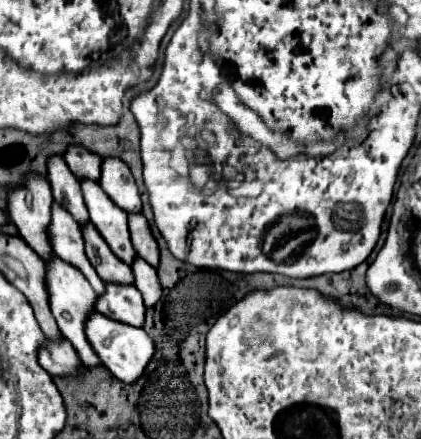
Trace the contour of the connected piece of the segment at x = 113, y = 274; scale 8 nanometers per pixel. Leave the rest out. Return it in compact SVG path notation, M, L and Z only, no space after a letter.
M89 221L83 225L83 231L89 233L89 239L85 239L85 255L95 267L97 275L103 281L111 283L131 283L131 267L119 261L119 257L115 257L115 253L107 249L107 243L103 241L103 237L99 237L95 225L91 225Z

